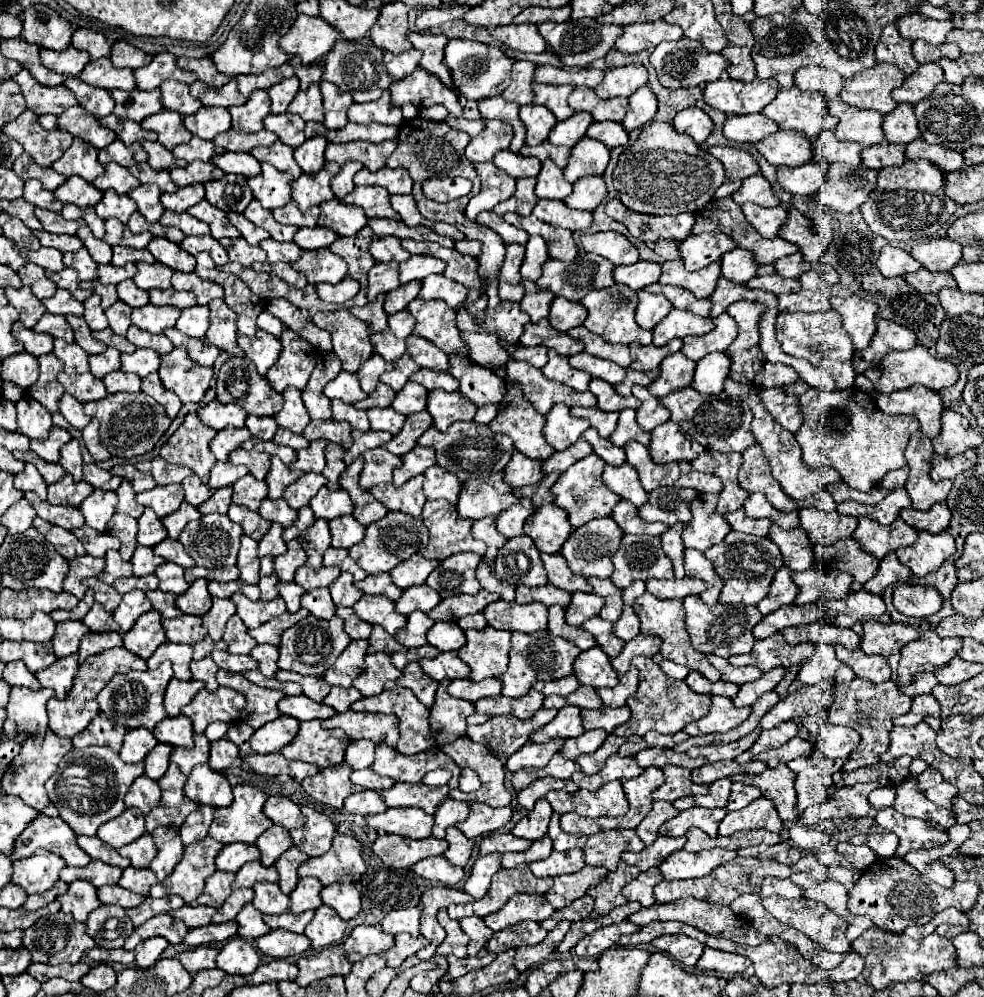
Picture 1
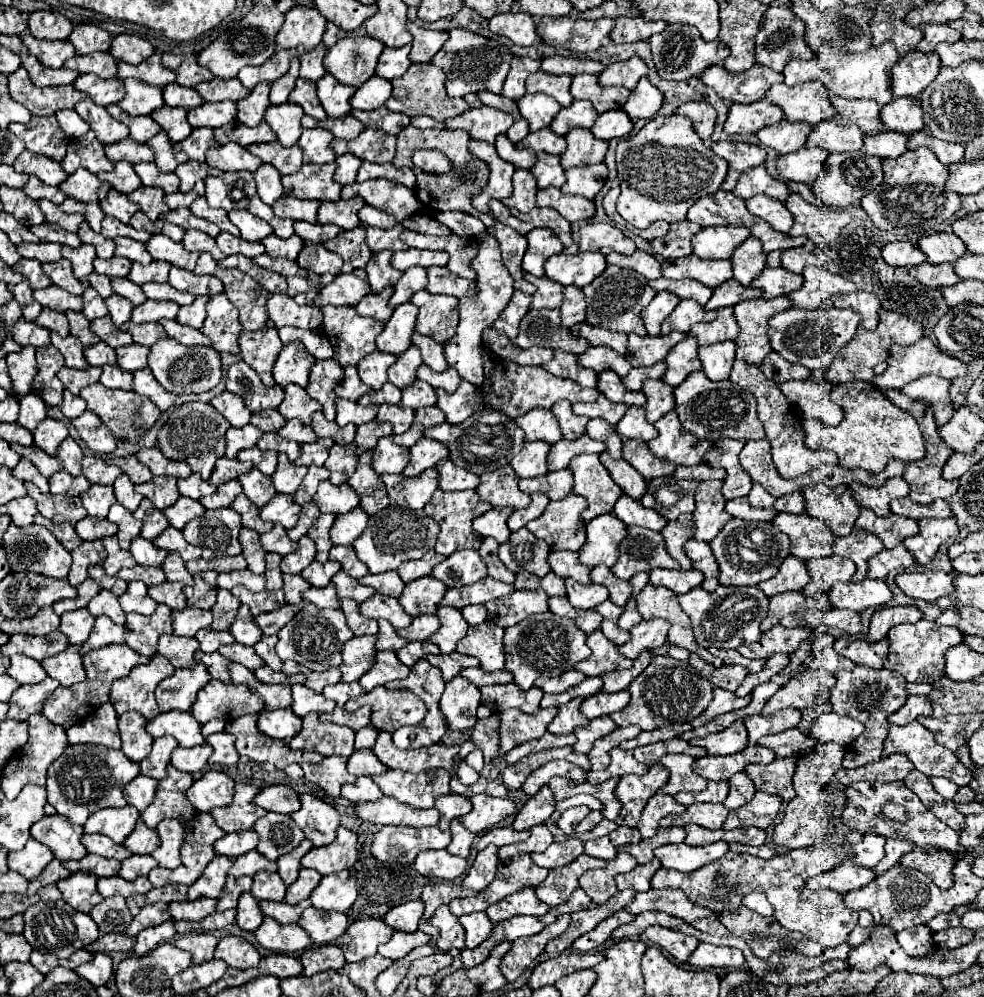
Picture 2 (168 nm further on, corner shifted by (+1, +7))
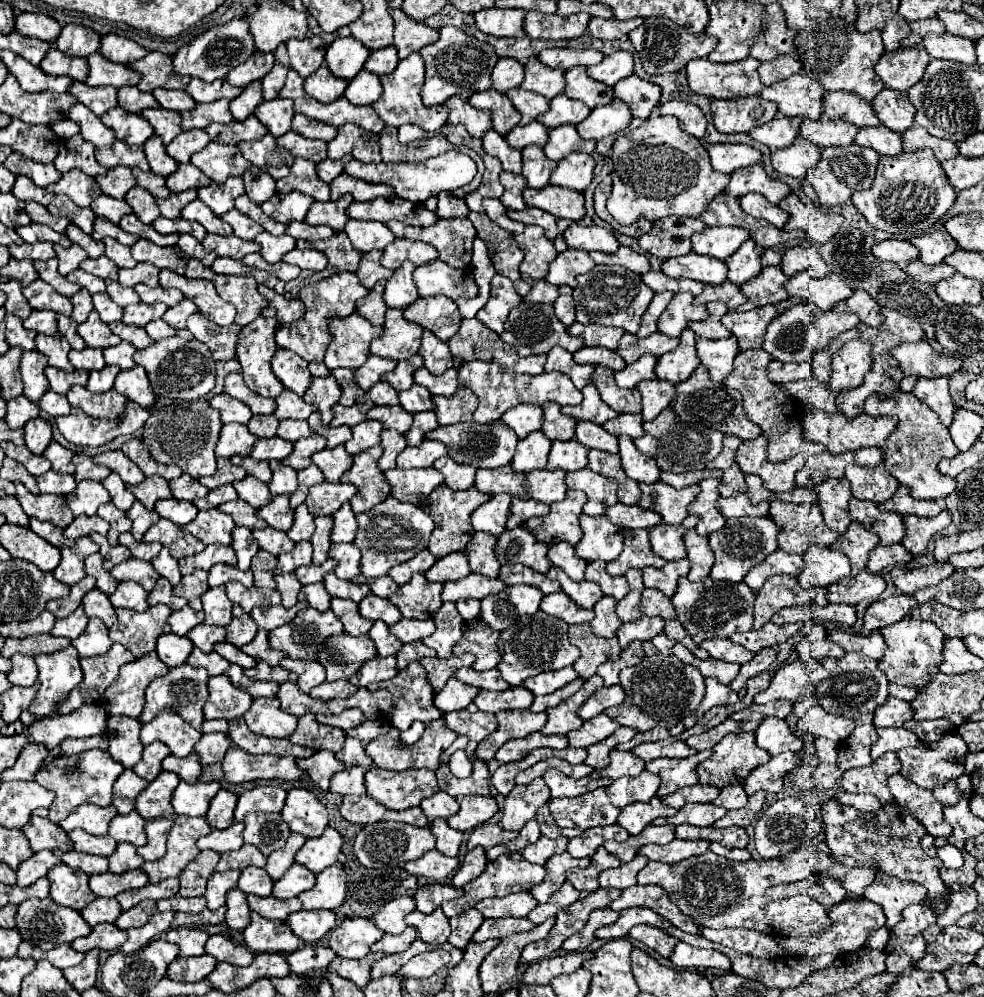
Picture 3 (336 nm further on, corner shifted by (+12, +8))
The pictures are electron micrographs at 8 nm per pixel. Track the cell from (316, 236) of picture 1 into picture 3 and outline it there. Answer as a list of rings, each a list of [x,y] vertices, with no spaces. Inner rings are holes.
[[[288,222],[288,230],[286,230],[292,238],[296,240],[308,240],[308,242],[314,242],[314,240],[326,240],[330,236],[334,236],[334,230],[328,228],[328,226],[310,226],[306,222]]]

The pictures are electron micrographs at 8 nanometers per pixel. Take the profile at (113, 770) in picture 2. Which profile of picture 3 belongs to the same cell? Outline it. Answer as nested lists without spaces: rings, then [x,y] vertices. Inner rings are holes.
[[[90,750],[90,752],[84,752],[82,756],[72,756],[72,758],[60,756],[60,758],[56,758],[52,764],[40,768],[40,772],[36,772],[34,780],[40,786],[56,792],[56,800],[50,806],[48,820],[60,822],[60,820],[64,820],[64,816],[68,816],[80,804],[110,806],[112,804],[112,784],[122,772],[124,772],[124,766],[114,762],[108,752]]]

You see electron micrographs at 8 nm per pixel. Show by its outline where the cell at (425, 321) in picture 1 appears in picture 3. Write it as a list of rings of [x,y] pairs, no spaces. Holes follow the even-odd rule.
[[[444,296],[418,298],[404,310],[404,318],[408,322],[422,326],[424,330],[430,330],[444,342],[448,342],[450,336],[458,332],[462,320],[456,302],[446,300]]]

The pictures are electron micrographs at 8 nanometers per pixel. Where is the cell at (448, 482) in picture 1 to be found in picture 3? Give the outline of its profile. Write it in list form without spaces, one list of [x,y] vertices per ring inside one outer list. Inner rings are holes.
[[[442,456],[440,460],[436,460],[434,462],[434,468],[444,474],[444,482],[452,490],[468,490],[468,488],[474,486],[476,468],[458,464],[450,456]]]

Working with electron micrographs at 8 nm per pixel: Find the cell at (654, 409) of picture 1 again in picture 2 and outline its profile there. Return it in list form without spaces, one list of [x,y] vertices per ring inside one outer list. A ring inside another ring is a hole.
[[[647,379],[647,381],[643,381],[643,389],[641,391],[647,397],[645,411],[647,411],[647,421],[649,423],[655,423],[657,419],[661,419],[665,413],[669,413],[675,407],[673,387],[665,385],[663,381]]]

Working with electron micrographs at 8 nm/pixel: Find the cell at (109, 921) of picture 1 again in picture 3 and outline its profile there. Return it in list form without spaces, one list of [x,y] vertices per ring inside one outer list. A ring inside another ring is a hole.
[[[96,898],[88,906],[82,908],[82,918],[90,924],[102,924],[102,922],[114,922],[120,916],[120,904],[116,898]]]

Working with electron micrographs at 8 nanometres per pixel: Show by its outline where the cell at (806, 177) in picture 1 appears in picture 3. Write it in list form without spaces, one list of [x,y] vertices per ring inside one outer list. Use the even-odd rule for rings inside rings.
[[[798,134],[792,146],[772,152],[772,166],[778,174],[802,178],[812,166],[818,164],[820,154],[822,150],[816,144],[804,140],[804,136]]]

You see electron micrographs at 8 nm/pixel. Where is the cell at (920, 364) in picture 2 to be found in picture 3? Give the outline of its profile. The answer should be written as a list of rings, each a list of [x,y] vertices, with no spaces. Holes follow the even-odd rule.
[[[926,340],[918,344],[900,344],[894,352],[906,376],[916,374],[920,378],[950,376],[962,368],[962,360],[946,354],[938,354]]]

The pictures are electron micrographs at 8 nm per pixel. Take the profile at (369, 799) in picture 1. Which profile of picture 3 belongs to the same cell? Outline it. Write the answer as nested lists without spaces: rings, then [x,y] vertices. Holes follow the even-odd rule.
[[[350,766],[344,768],[342,772],[336,772],[336,776],[332,776],[330,780],[330,792],[348,796],[348,794],[364,794],[364,774],[368,772],[368,768],[360,768],[360,766]]]

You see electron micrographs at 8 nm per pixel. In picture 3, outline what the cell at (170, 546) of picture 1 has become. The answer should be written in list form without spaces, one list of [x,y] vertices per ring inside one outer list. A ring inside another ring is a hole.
[[[162,518],[160,522],[156,522],[142,538],[144,542],[160,542],[162,546],[170,548],[170,554],[174,558],[186,558],[186,556],[194,556],[196,552],[202,552],[206,546],[196,540],[196,536],[192,536],[190,532],[184,532],[180,526],[172,524],[170,520]]]

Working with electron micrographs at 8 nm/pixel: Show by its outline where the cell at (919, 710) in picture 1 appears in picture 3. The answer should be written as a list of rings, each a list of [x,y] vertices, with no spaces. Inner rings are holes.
[[[888,698],[884,706],[876,708],[874,726],[876,728],[900,728],[906,720],[912,720],[912,708],[906,700]]]

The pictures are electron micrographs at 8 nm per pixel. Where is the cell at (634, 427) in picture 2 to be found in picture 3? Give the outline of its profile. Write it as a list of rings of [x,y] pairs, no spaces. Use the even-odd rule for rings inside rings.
[[[620,414],[618,418],[612,418],[608,422],[604,422],[602,426],[614,434],[614,436],[630,436],[630,438],[640,438],[644,434],[642,430],[642,416],[640,414]]]

